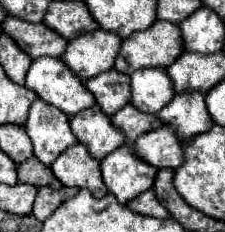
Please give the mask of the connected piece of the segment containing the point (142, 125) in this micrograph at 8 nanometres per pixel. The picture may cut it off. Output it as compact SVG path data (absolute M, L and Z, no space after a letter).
M134 105L122 107L118 113L112 115L112 121L114 121L114 125L118 129L124 131L128 143L134 143L140 135L144 135L148 131L154 131L154 129L158 129L162 125L162 121L158 121L156 115L142 113Z

